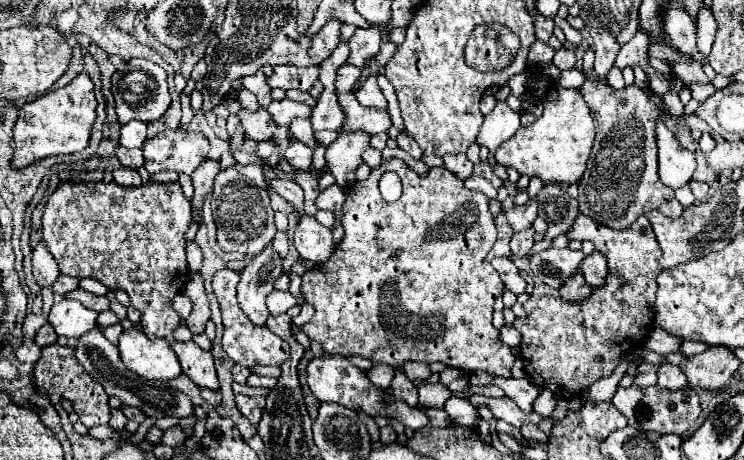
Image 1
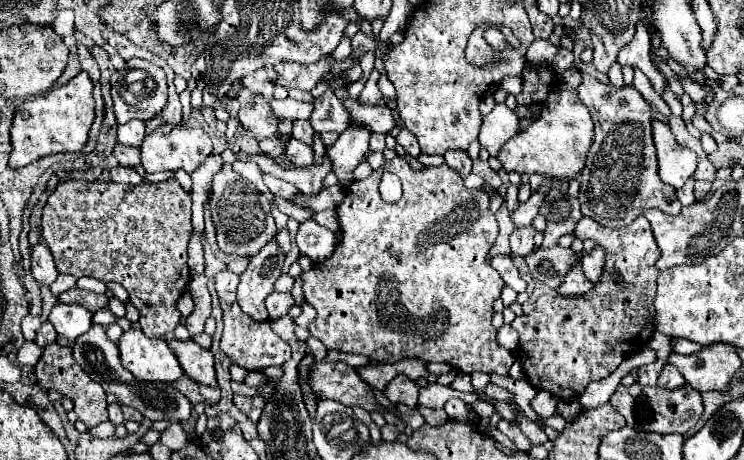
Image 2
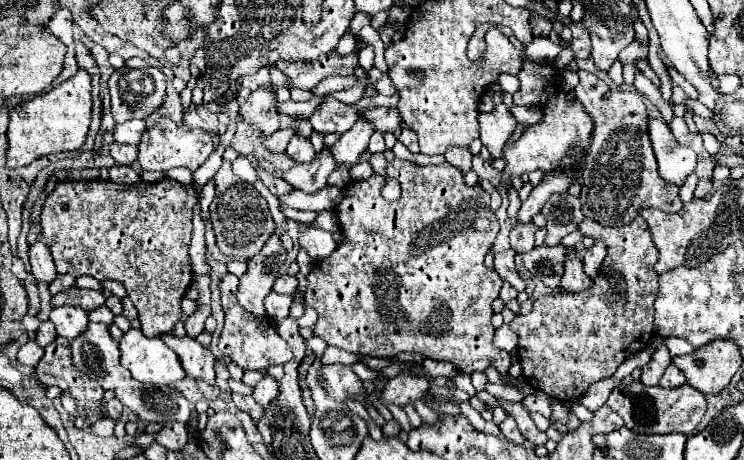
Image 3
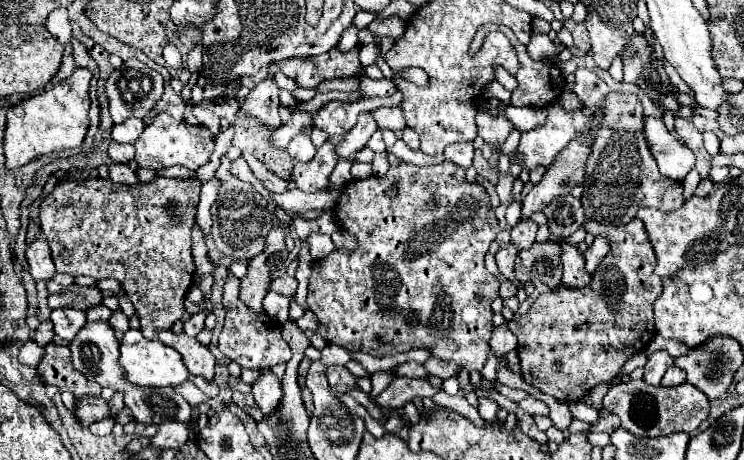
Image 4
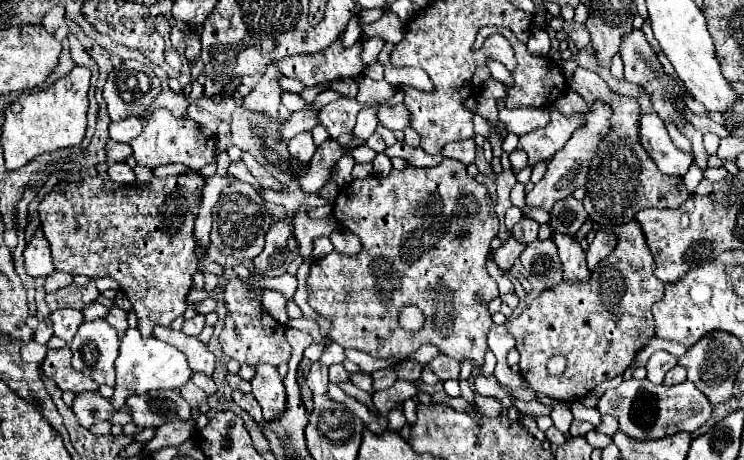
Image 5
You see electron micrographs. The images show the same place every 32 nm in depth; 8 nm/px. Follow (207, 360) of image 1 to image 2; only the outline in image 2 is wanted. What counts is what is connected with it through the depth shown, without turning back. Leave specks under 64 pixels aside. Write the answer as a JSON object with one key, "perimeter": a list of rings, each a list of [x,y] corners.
{"perimeter":[[[168,340],[168,346],[178,356],[184,374],[188,374],[194,382],[204,386],[218,386],[214,374],[214,356],[210,350],[200,348],[194,340]]]}

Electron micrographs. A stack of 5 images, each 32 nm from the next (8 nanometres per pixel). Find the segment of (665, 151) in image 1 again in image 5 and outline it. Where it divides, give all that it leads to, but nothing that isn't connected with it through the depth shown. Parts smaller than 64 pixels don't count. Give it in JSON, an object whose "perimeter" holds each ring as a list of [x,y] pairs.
{"perimeter":[[[642,114],[640,136],[644,148],[648,150],[662,174],[684,178],[688,168],[694,164],[694,156],[674,146],[664,122],[656,114]]]}

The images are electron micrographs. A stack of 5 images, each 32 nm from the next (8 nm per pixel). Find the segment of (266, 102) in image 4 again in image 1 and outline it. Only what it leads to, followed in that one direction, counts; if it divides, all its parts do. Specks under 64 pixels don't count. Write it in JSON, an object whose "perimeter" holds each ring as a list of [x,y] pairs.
{"perimeter":[[[260,108],[258,112],[250,114],[246,110],[240,110],[240,120],[242,120],[242,126],[244,126],[244,132],[248,138],[252,138],[254,142],[262,142],[262,140],[270,140],[276,126],[270,118],[270,114],[266,112],[266,108]]]}

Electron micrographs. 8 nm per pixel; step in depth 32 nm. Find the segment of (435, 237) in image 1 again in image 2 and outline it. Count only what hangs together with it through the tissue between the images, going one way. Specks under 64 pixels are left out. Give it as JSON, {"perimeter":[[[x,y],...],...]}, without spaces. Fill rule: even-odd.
{"perimeter":[[[394,158],[394,160],[388,160],[380,170],[372,170],[372,174],[366,180],[352,182],[346,188],[346,198],[338,208],[338,222],[340,222],[342,236],[344,236],[342,242],[336,246],[334,254],[328,260],[324,260],[324,264],[316,264],[312,270],[302,274],[304,300],[316,310],[316,318],[308,326],[310,336],[318,338],[326,346],[326,350],[362,354],[362,356],[366,356],[370,360],[376,360],[376,362],[396,364],[396,362],[402,362],[406,358],[416,358],[416,360],[422,360],[422,362],[446,362],[452,368],[462,370],[464,374],[472,374],[472,372],[480,370],[480,372],[488,372],[488,374],[494,372],[494,374],[500,374],[500,376],[508,376],[508,370],[514,364],[514,356],[508,348],[504,348],[496,342],[496,332],[498,330],[490,322],[492,320],[492,304],[494,304],[496,298],[500,298],[504,282],[500,280],[498,272],[490,264],[486,264],[488,250],[492,248],[492,244],[496,242],[496,236],[498,236],[498,224],[496,224],[494,214],[488,210],[488,202],[490,202],[490,198],[488,198],[486,192],[466,190],[462,178],[456,176],[456,172],[452,172],[452,168],[448,168],[446,164],[442,164],[438,168],[432,166],[432,168],[424,168],[424,170],[414,170],[404,158]],[[384,170],[396,174],[402,182],[404,194],[394,204],[386,204],[382,200],[380,192],[378,192],[378,184],[380,184],[380,178],[382,178]]]}

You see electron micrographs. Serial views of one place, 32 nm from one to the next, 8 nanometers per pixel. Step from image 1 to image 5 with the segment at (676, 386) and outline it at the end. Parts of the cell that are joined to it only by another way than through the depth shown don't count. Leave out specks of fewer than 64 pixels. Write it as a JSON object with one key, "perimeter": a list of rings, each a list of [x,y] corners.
{"perimeter":[[[680,366],[670,368],[670,370],[666,372],[664,380],[662,380],[662,384],[666,384],[666,386],[674,386],[674,384],[682,384],[682,382],[686,382],[686,372],[684,372],[684,368],[680,368]]]}

